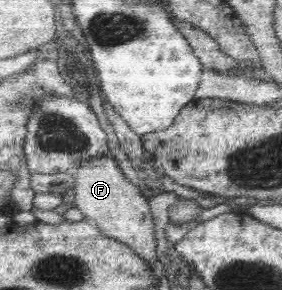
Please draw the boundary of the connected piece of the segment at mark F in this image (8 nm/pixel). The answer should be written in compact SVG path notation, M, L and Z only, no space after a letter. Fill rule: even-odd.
M111 155L83 162L79 167L73 167L71 171L75 177L72 192L76 208L81 211L84 219L94 221L97 229L105 237L128 245L152 267L153 271L157 269L157 236L153 228L153 216L149 199L143 196L140 186L125 178Z

